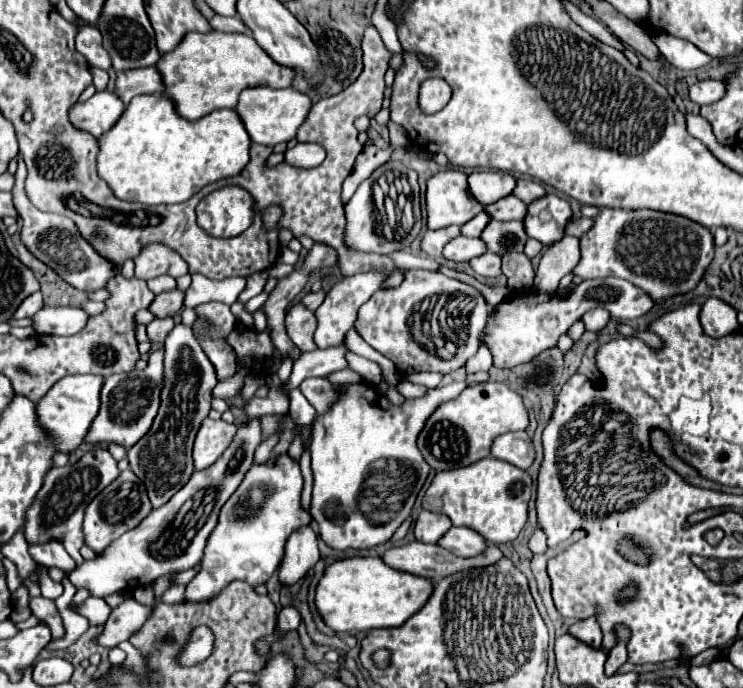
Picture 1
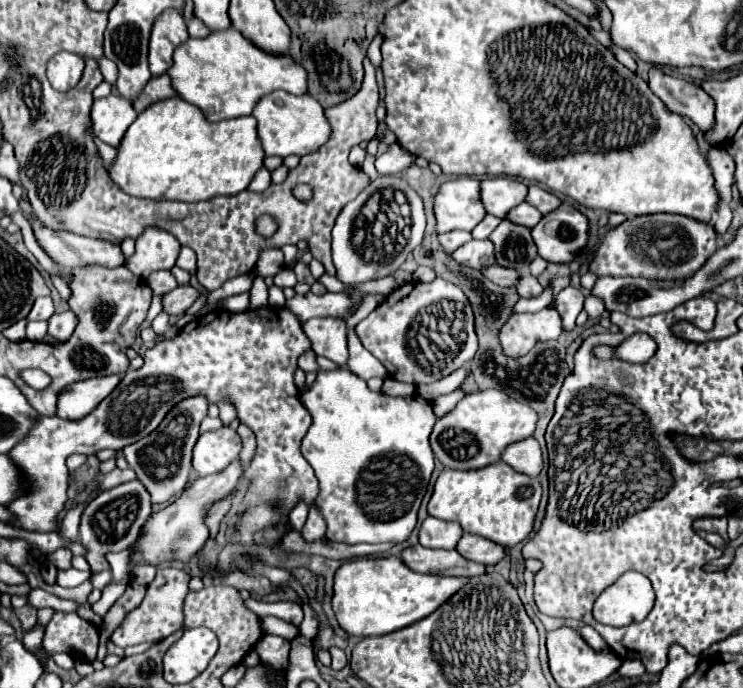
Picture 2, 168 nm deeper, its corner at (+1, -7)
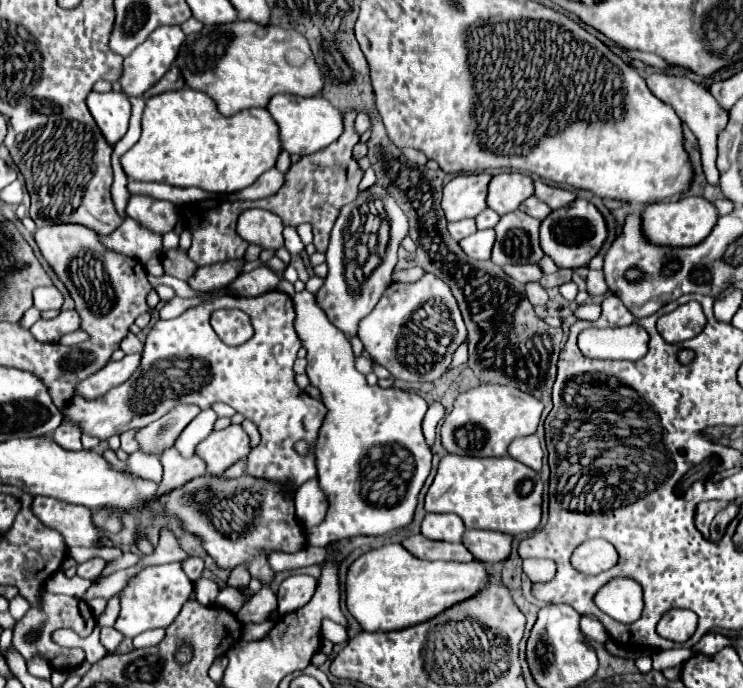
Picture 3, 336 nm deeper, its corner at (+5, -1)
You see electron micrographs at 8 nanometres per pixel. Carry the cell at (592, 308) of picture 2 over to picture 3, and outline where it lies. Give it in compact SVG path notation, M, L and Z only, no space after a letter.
M590 270L586 278L586 292L590 296L604 296L608 292L608 286L604 284L604 274L600 270Z

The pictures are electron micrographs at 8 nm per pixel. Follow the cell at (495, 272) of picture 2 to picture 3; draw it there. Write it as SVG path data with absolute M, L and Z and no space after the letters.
M516 264L516 266L504 266L504 274L512 276L514 280L526 284L526 282L538 282L542 278L542 270L536 264Z

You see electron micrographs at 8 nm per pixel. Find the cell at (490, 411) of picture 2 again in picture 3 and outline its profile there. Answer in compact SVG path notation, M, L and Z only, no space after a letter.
M480 384L462 392L452 412L446 416L440 440L450 454L460 456L504 456L508 444L518 436L530 436L536 432L542 414L542 404L534 396L520 392L518 388L500 384Z

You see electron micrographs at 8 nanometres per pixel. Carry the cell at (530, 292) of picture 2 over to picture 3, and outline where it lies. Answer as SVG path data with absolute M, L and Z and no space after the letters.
M528 282L524 286L524 290L526 290L526 296L528 296L528 300L530 300L532 306L540 306L540 304L546 304L548 302L548 294L540 286L540 282Z

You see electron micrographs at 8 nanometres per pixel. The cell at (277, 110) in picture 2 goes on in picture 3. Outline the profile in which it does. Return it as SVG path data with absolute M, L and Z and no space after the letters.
M276 94L268 102L266 110L280 126L280 144L282 144L282 150L286 150L288 154L300 154L300 156L314 154L316 150L322 150L328 144L332 144L344 130L340 110L336 110L322 96L300 98L292 94Z

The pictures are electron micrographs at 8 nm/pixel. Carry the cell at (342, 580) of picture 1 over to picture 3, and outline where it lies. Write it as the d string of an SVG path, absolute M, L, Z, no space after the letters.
M386 544L382 548L370 550L362 554L358 560L354 560L346 572L346 606L350 614L358 620L362 630L374 632L374 630L402 630L414 624L420 624L424 620L430 620L432 616L440 614L442 610L474 596L484 588L486 570L480 562L428 562L414 558L408 554L402 544Z

